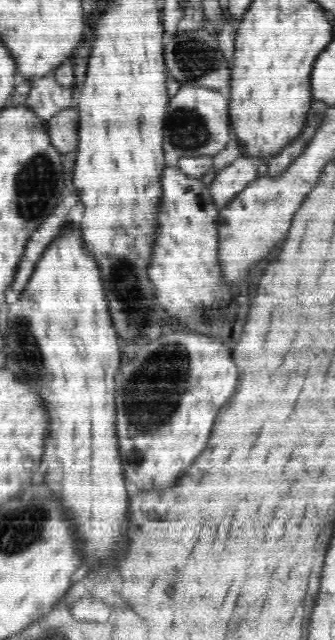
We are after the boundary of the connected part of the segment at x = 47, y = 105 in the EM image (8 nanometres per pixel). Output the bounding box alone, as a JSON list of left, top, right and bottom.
[26,75,76,122]

